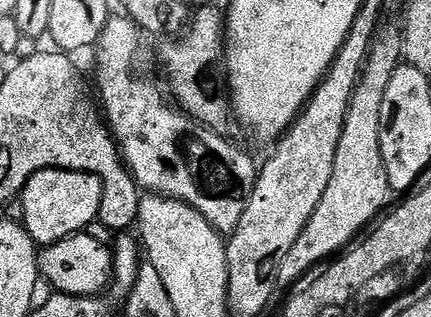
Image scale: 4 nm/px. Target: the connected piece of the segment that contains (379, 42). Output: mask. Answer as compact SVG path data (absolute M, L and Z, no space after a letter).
M381 31L372 41L368 61L364 63L360 80L350 98L346 122L342 126L342 138L338 138L338 155L334 157L334 174L330 174L330 186L326 186L326 194L322 194L322 202L318 202L318 210L314 210L298 242L294 242L290 254L282 258L278 277L281 285L291 286L305 279L317 266L343 253L389 207L390 189L380 145L382 102L386 99L390 78L394 78L394 70L400 68L403 54L404 38L399 31Z

